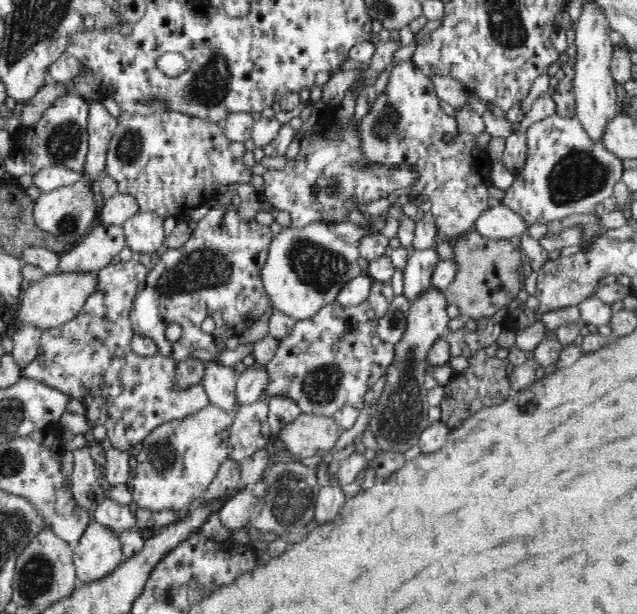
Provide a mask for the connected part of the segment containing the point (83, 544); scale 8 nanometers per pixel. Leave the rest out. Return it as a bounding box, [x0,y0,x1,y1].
[72,519,124,582]

